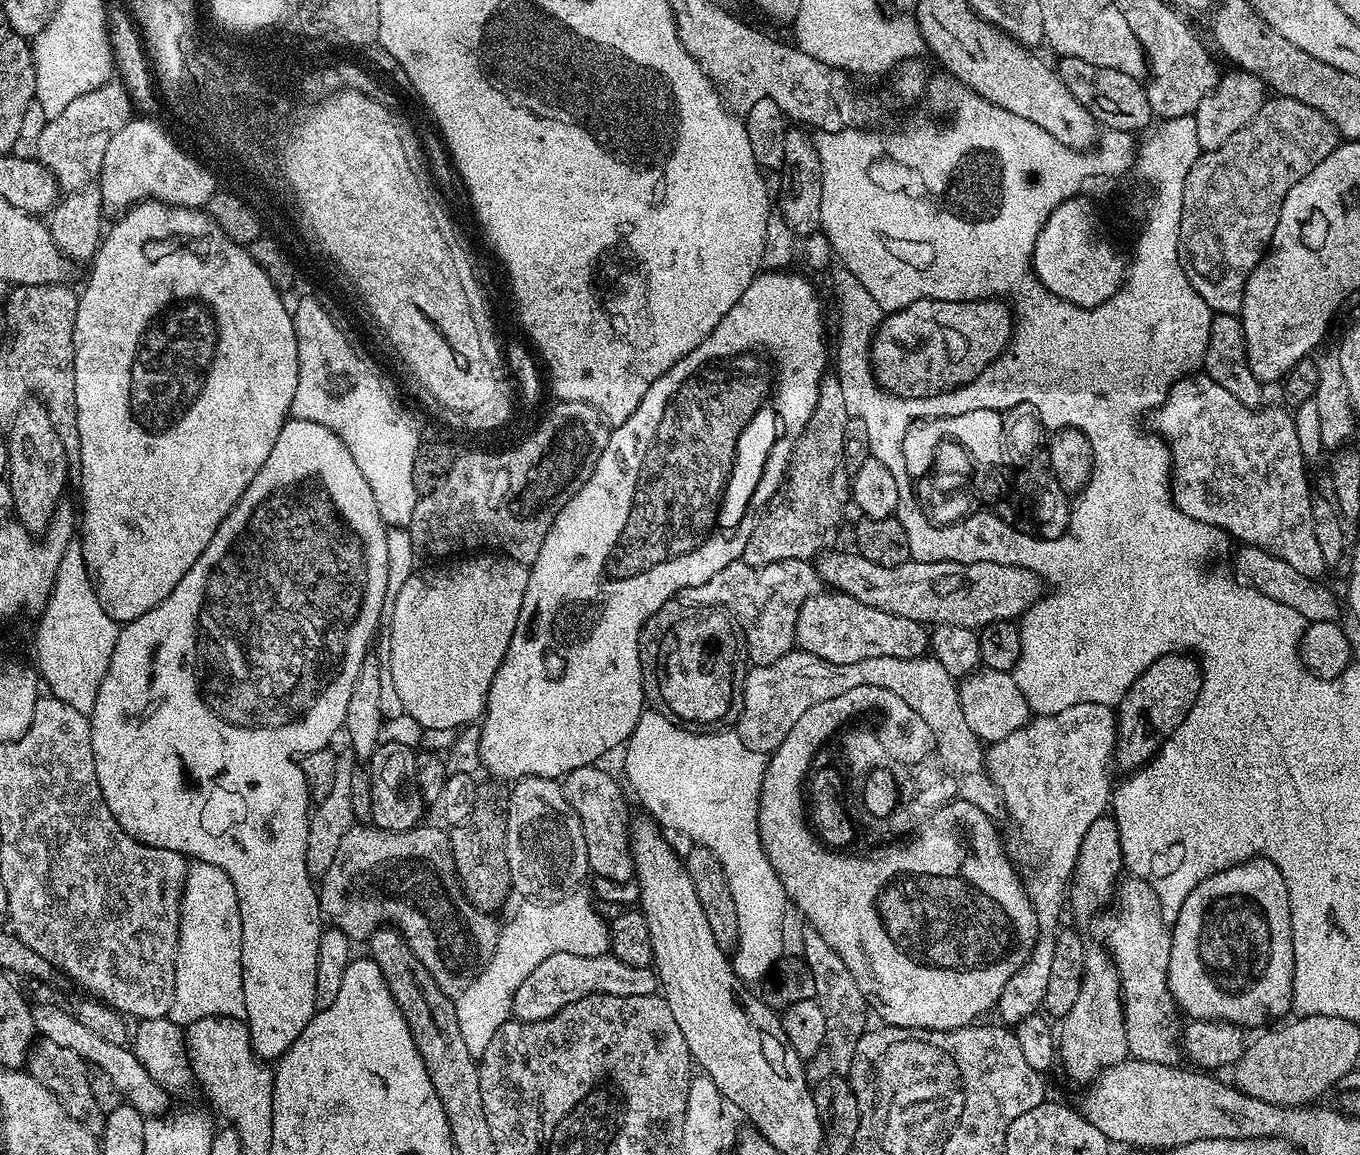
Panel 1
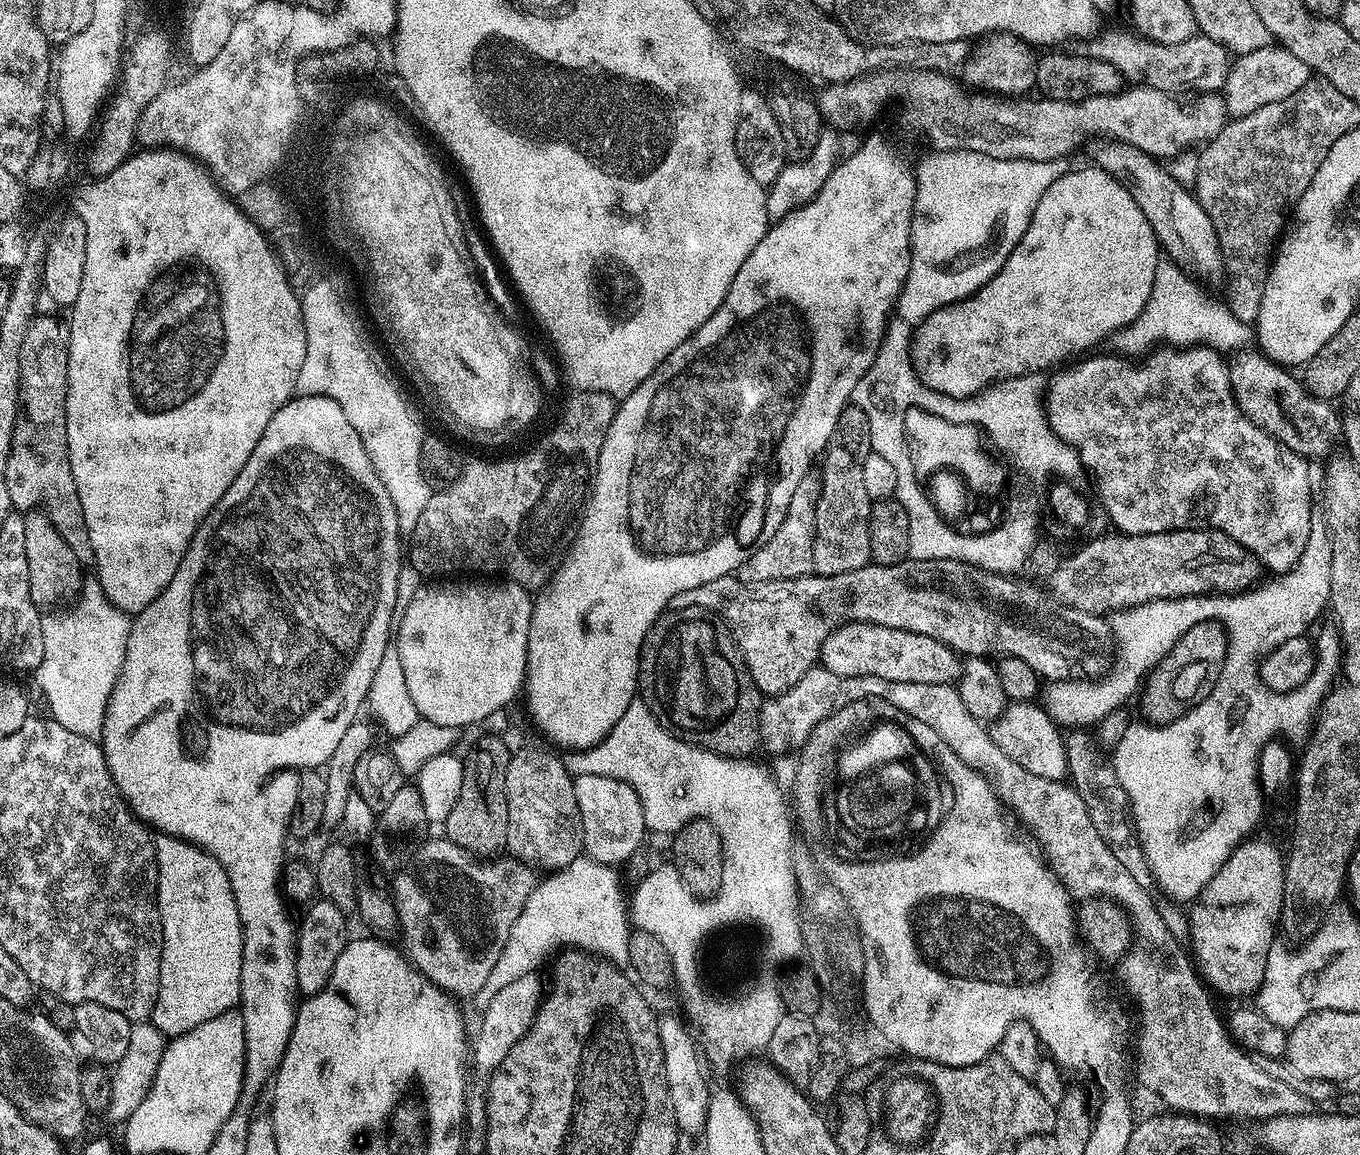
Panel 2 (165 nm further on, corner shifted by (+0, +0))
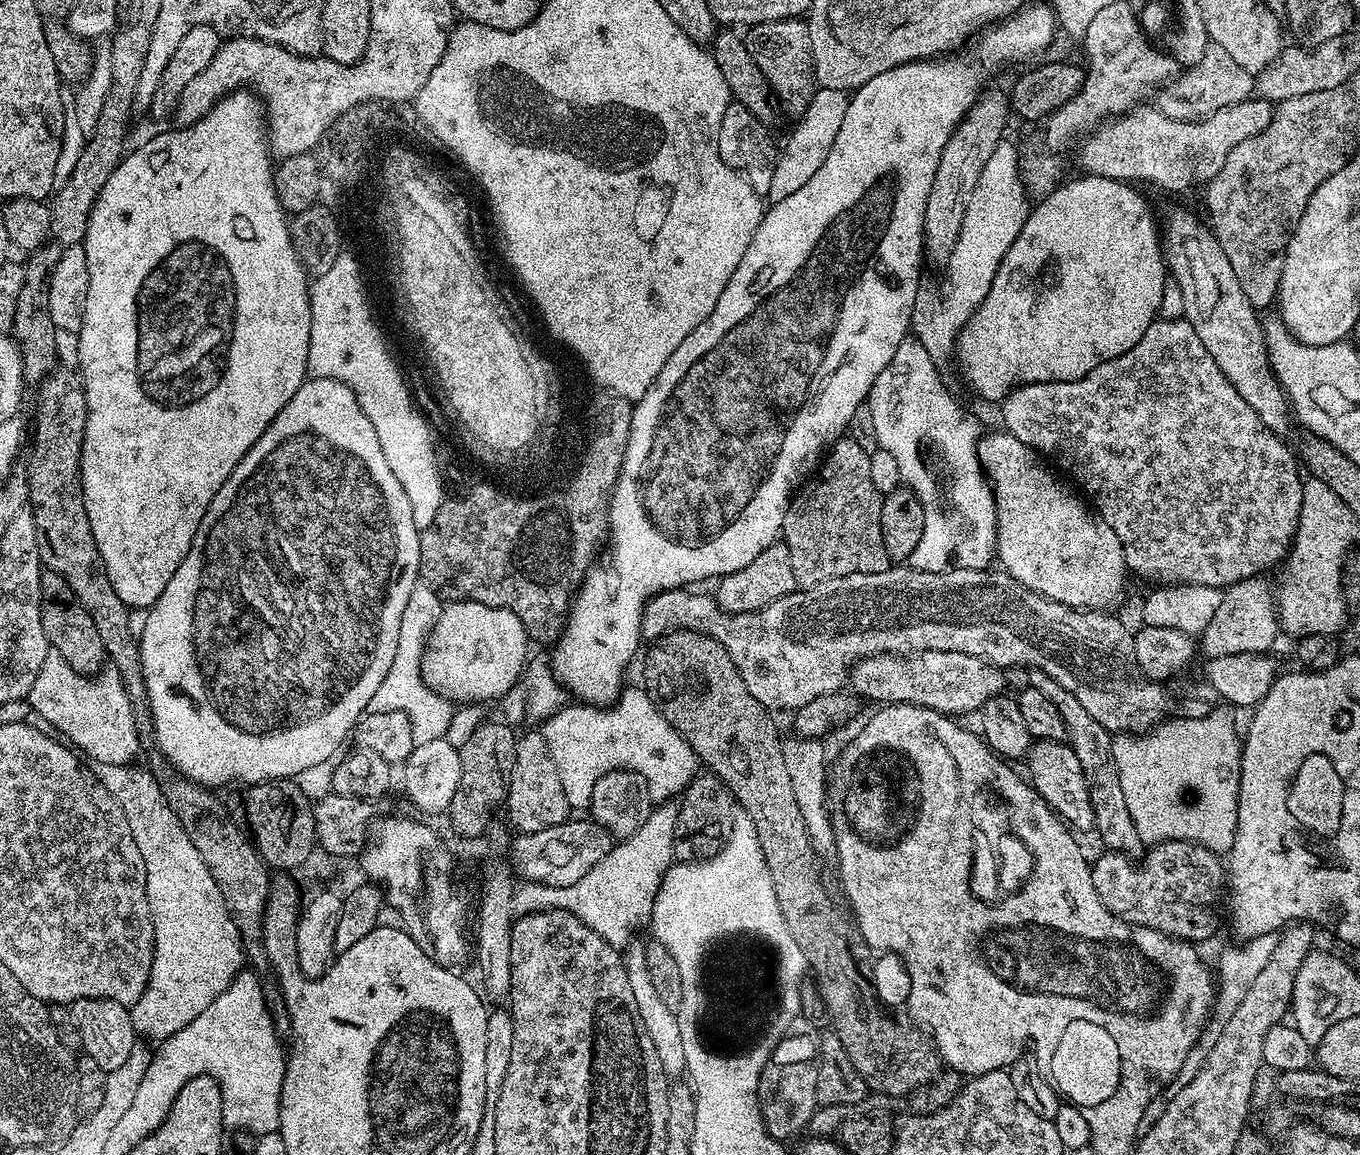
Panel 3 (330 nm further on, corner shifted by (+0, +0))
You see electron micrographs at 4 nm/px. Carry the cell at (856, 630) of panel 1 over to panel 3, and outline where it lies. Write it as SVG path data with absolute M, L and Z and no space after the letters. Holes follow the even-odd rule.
M926 650L910 656L880 652L876 656L863 656L852 665L850 688L857 697L877 700L875 703L880 706L917 704L937 714L960 716L963 712L979 713L986 701L1001 695L1005 691L1004 676L995 664L954 650Z

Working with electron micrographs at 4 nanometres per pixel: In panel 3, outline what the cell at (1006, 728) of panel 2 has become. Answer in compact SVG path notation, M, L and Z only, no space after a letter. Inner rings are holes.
M1037 739L1027 749L1028 772L1027 779L1032 787L1042 794L1042 798L1056 811L1057 816L1077 833L1091 833L1095 826L1094 809L1091 806L1090 790L1083 776L1081 763L1071 746L1063 740Z

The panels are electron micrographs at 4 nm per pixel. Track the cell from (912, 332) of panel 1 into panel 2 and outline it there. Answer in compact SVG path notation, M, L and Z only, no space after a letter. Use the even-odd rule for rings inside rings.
M1095 166L1076 168L1073 172L1072 169L1066 170L1052 183L1050 190L1046 190L1046 194L1042 194L1038 206L1034 206L1030 226L1026 226L1026 234L1022 234L1018 246L1014 246L1014 250L1010 254L1010 258L1006 258L1002 270L998 270L998 274L994 274L994 278L990 278L990 282L986 282L986 286L965 295L963 300L954 302L947 308L935 308L929 316L925 316L919 321L920 325L915 325L911 338L911 353L912 368L916 371L916 377L927 388L935 392L946 394L950 398L963 398L963 396L977 396L979 392L992 387L992 384L998 380L1028 373L1043 373L1051 364L1059 363L1058 365L1061 365L1064 362L1062 360L1067 356L1084 351L1100 338L1107 339L1111 334L1126 327L1127 324L1132 324L1134 318L1138 318L1138 314L1142 312L1142 306L1146 306L1146 298L1150 298L1150 290L1154 286L1154 270L1160 263L1162 263L1162 249L1156 243L1154 230L1150 226L1146 214L1142 214L1142 210L1138 210L1138 202L1134 202L1134 198L1130 198L1126 186L1122 186L1113 176L1106 174L1106 170Z

